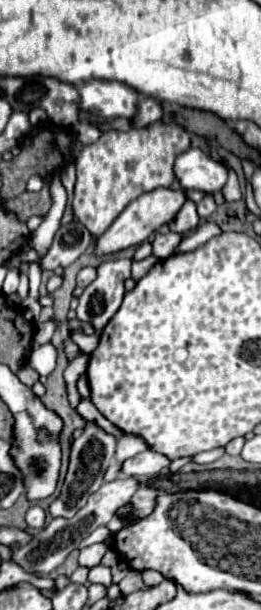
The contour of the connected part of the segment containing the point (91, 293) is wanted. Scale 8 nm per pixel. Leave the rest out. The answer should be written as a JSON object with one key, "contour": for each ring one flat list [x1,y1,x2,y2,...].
{"contour":[[126,258,100,264,98,278,86,286,78,298,78,320,88,322,94,330,102,330,108,324,122,304,124,280,130,278,130,264,132,262]]}

